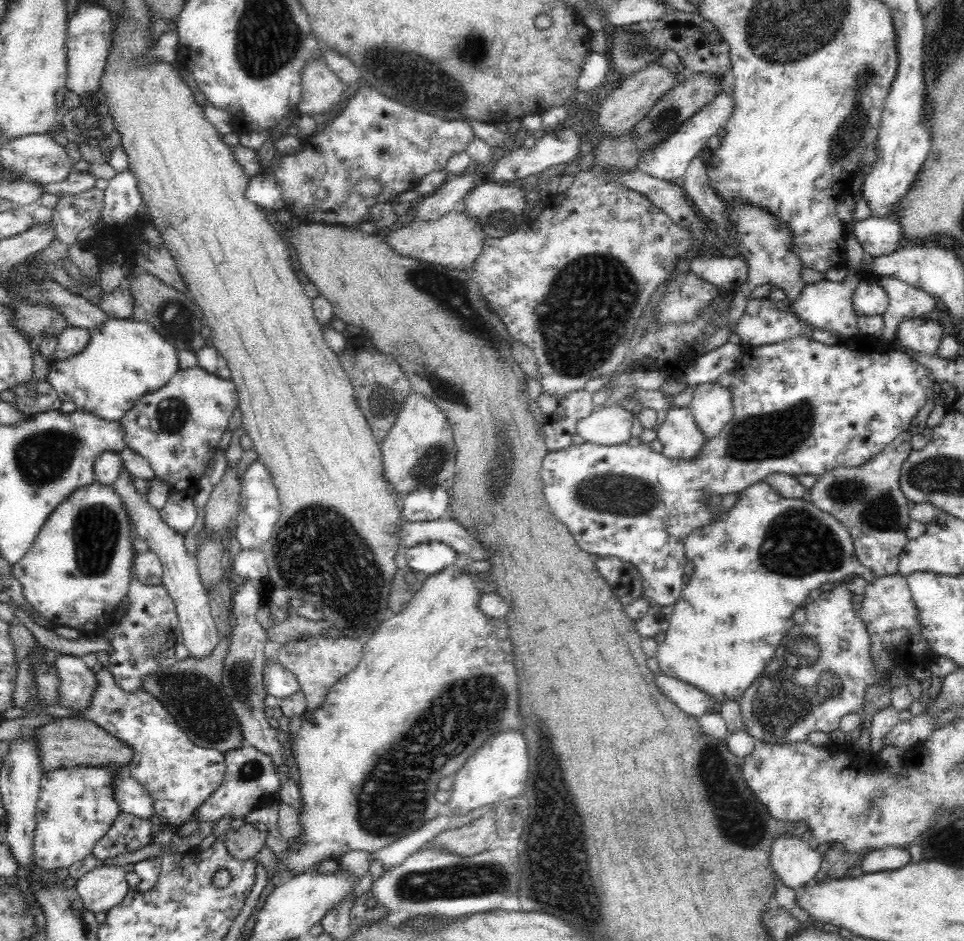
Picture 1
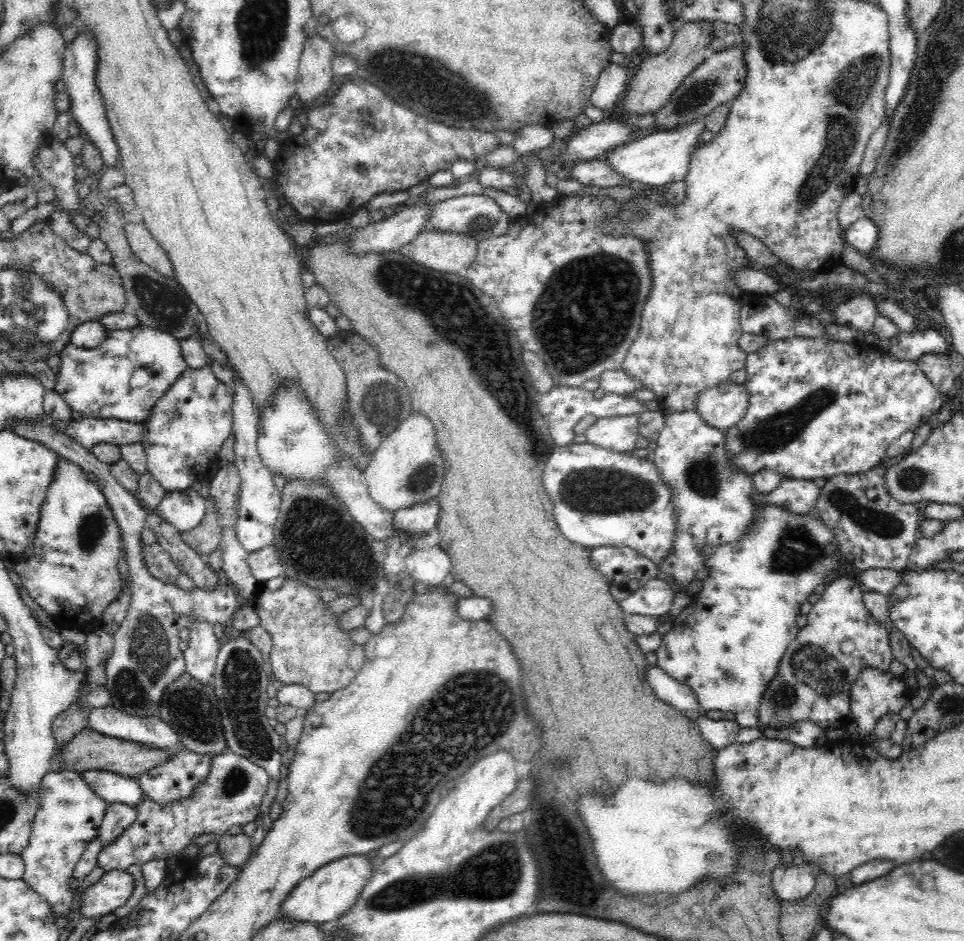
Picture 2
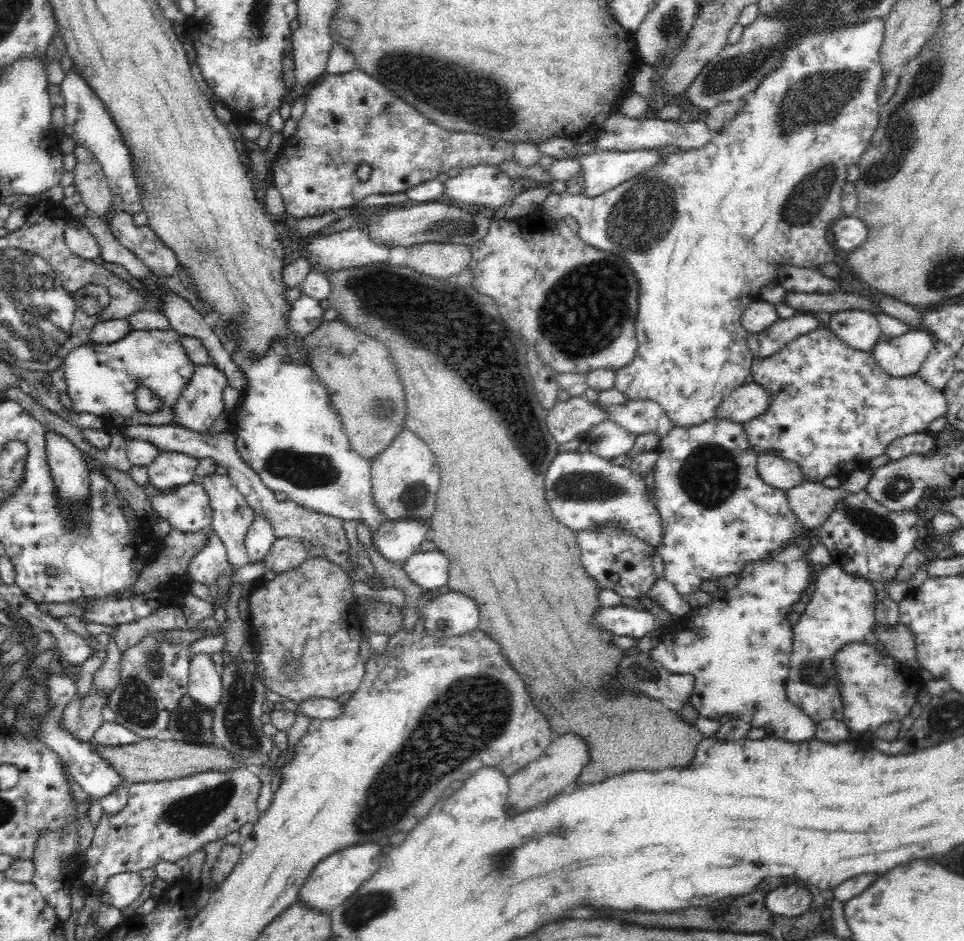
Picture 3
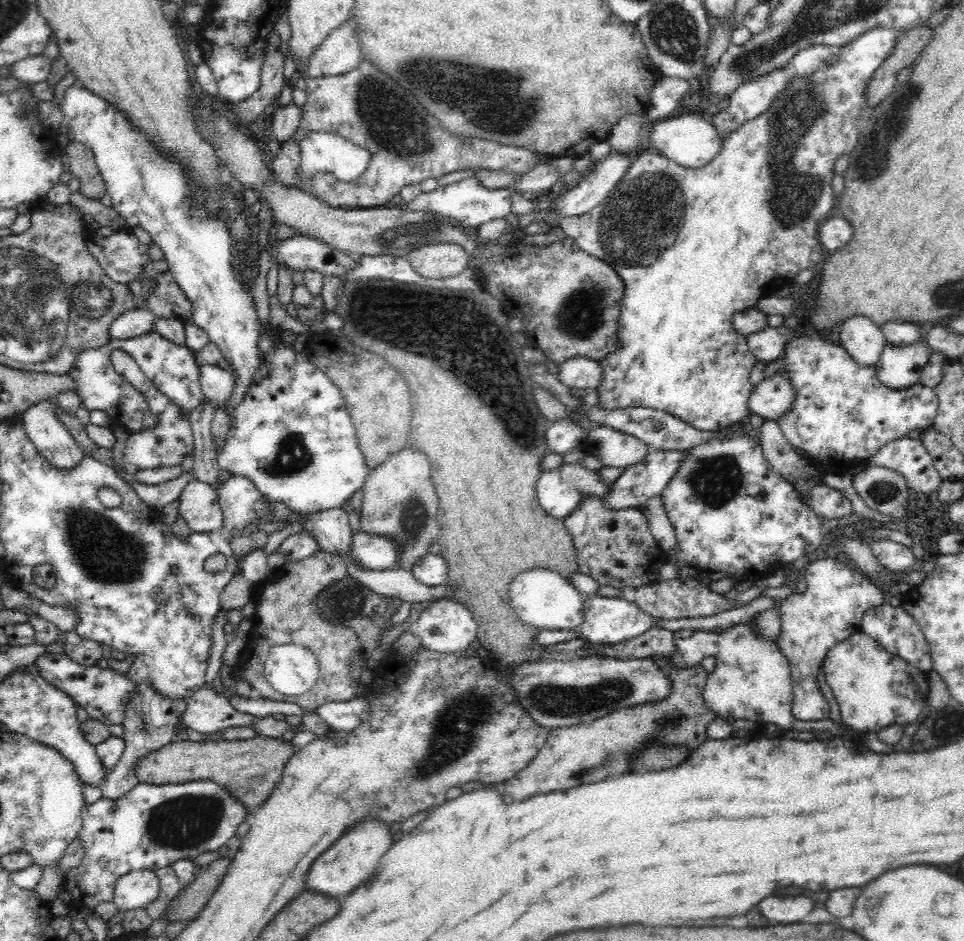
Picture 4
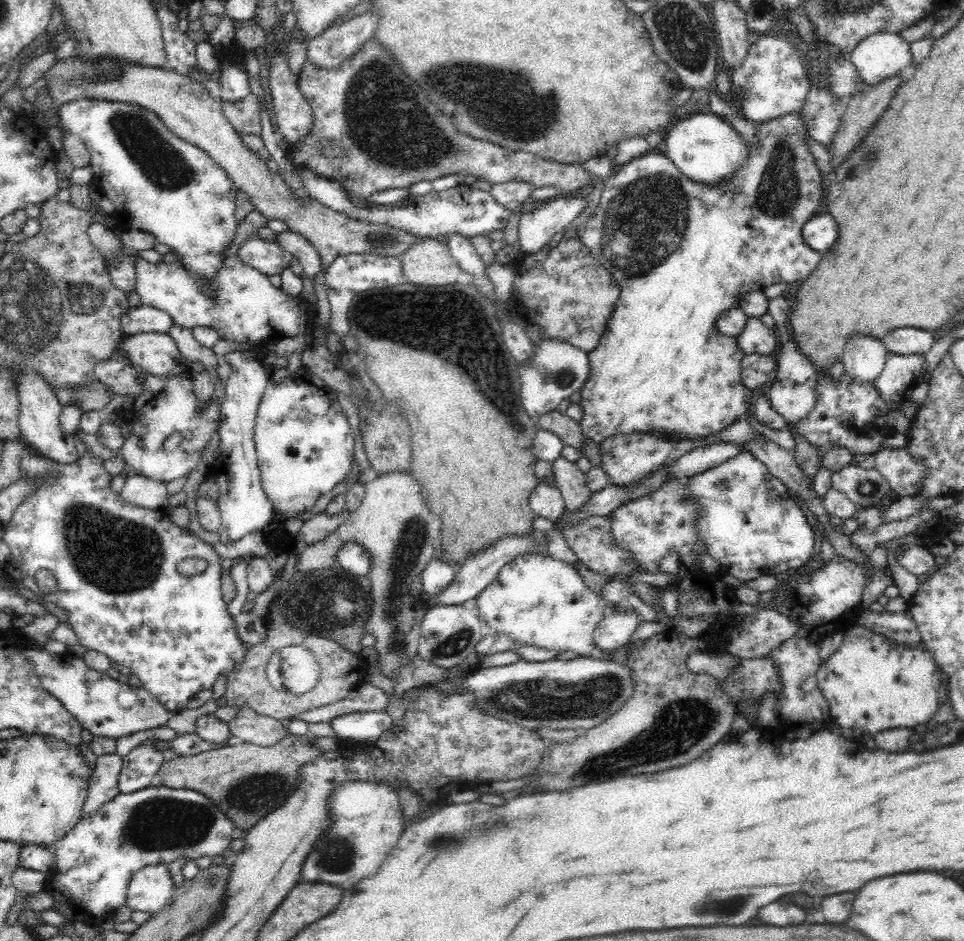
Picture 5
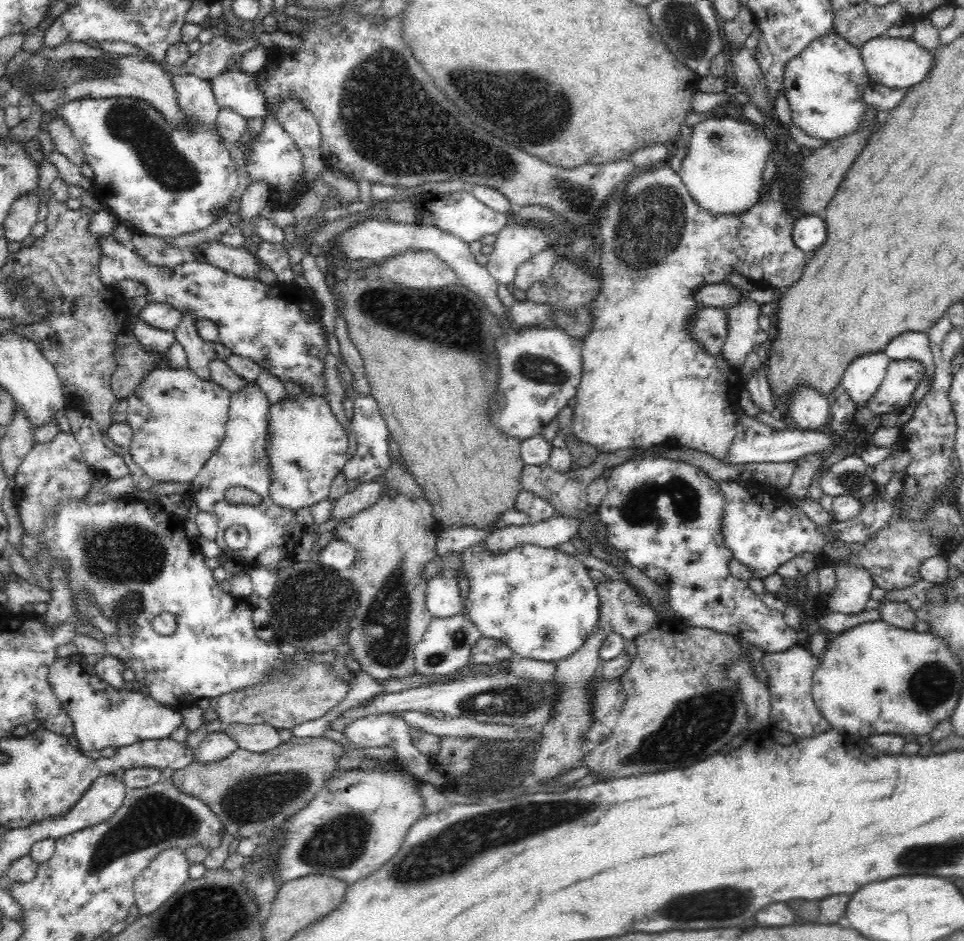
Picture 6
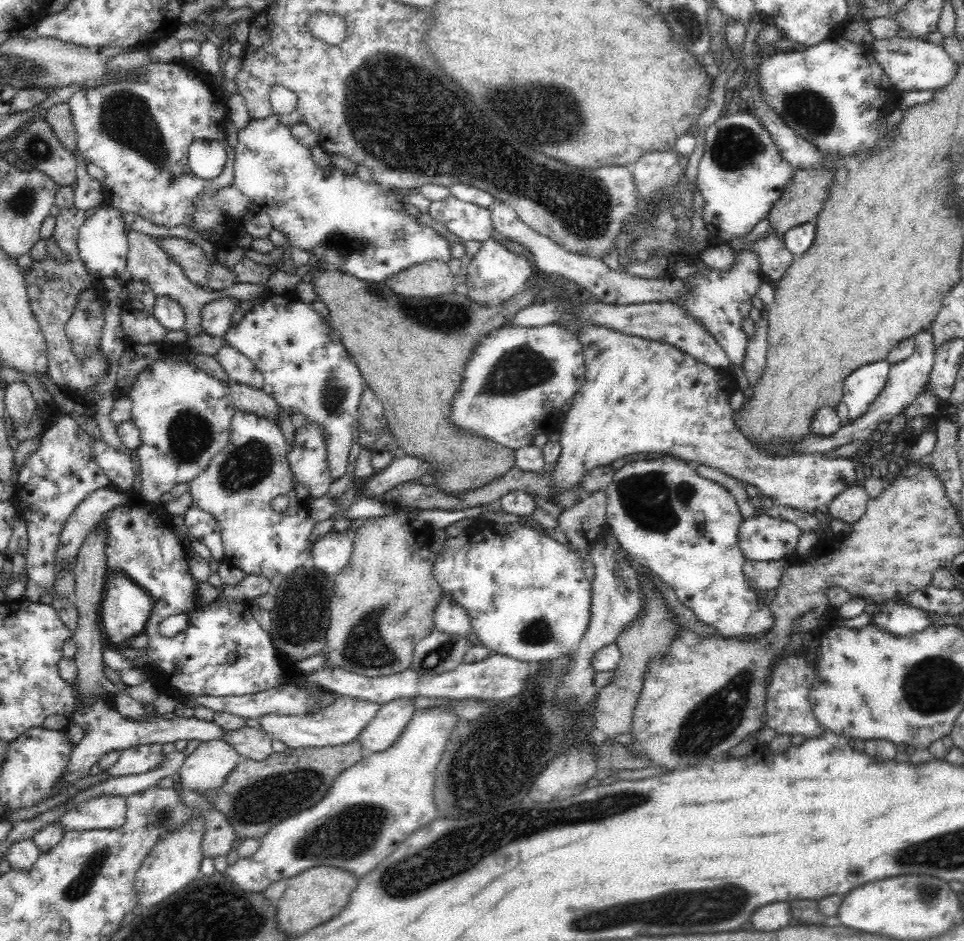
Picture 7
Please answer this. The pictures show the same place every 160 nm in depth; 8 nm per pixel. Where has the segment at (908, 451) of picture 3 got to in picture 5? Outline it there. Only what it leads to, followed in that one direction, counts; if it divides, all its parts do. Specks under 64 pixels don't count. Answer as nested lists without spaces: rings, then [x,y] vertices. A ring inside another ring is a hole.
[[[906,448],[877,451],[875,469],[898,497],[912,497],[921,475],[921,466],[915,464]]]

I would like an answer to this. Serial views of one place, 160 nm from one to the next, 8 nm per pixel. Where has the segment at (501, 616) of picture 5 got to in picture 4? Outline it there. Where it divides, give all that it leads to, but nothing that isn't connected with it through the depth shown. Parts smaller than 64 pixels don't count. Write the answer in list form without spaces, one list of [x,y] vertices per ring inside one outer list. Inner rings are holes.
[[[534,568],[528,572],[520,572],[512,580],[512,588],[508,590],[511,613],[517,620],[534,626],[535,630],[573,630],[584,623],[584,606],[586,599],[580,590],[569,579],[550,568]],[[654,627],[650,630],[644,632],[640,636],[636,636],[634,639],[630,640],[623,640],[616,645],[600,645],[600,644],[592,644],[590,640],[585,640],[583,636],[579,636],[576,634],[576,638],[582,640],[583,642],[587,643],[586,648],[587,650],[594,650],[595,653],[601,655],[602,657],[608,657],[613,659],[620,659],[620,660],[632,660],[632,659],[650,659],[650,656],[654,655],[668,655],[670,657],[676,655],[678,652],[678,648],[676,647],[675,640],[674,640],[674,631],[670,631],[664,629],[662,627]]]

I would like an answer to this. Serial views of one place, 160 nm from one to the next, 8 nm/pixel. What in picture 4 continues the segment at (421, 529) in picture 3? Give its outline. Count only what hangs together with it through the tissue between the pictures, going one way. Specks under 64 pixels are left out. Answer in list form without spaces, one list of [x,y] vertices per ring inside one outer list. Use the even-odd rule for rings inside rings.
[[[358,531],[350,540],[350,559],[360,567],[373,571],[383,571],[393,567],[398,558],[398,547],[392,539]]]

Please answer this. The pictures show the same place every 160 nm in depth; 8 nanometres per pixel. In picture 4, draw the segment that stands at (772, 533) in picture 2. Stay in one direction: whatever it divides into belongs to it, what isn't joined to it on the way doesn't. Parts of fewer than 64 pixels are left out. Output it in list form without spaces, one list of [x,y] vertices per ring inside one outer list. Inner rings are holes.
[[[752,623],[733,626],[723,633],[697,631],[690,634],[690,629],[680,629],[680,632],[673,635],[676,638],[678,652],[671,657],[671,661],[678,668],[701,664],[706,656],[716,658],[715,671],[708,675],[703,697],[708,708],[716,712],[718,717],[774,723],[787,735],[799,730],[809,732],[822,730],[834,737],[858,734],[858,731],[842,723],[836,724],[831,719],[801,722],[794,718],[790,710],[793,684],[788,661],[782,655],[777,642],[771,642],[754,633]]]

